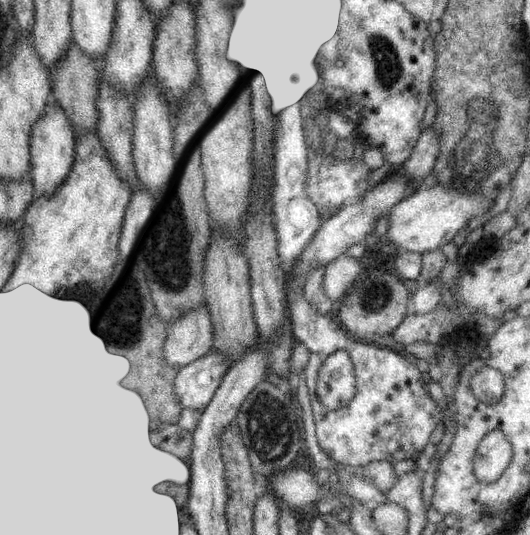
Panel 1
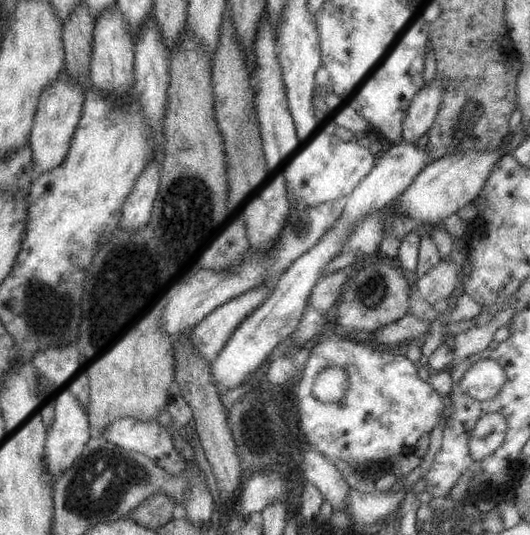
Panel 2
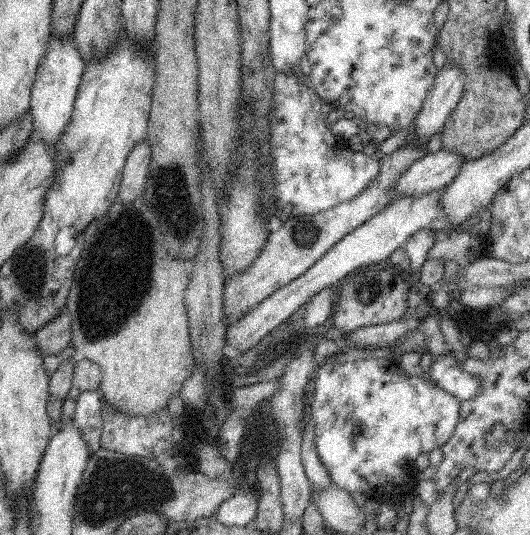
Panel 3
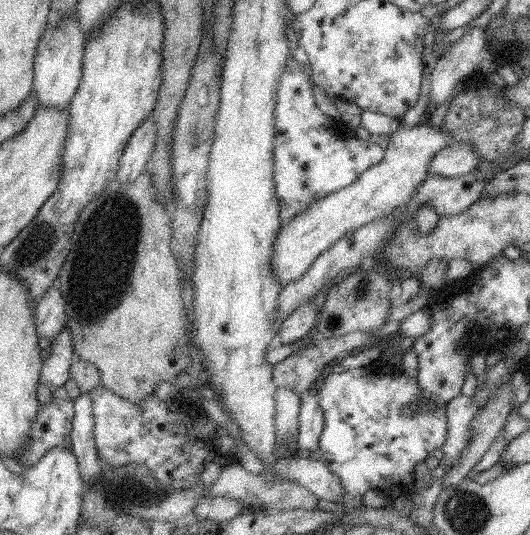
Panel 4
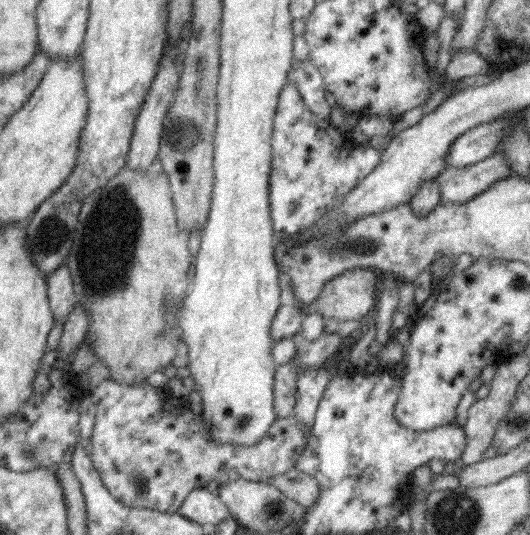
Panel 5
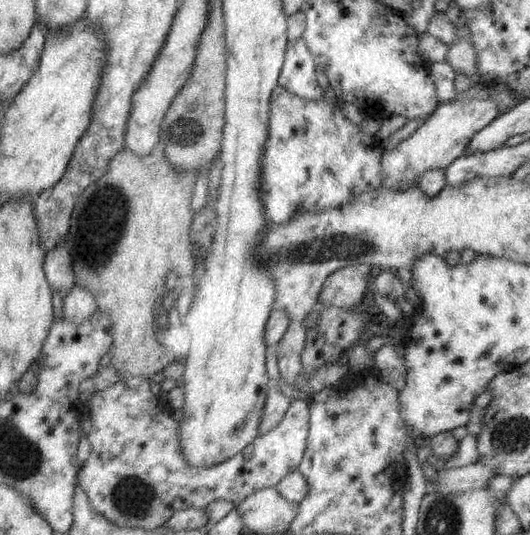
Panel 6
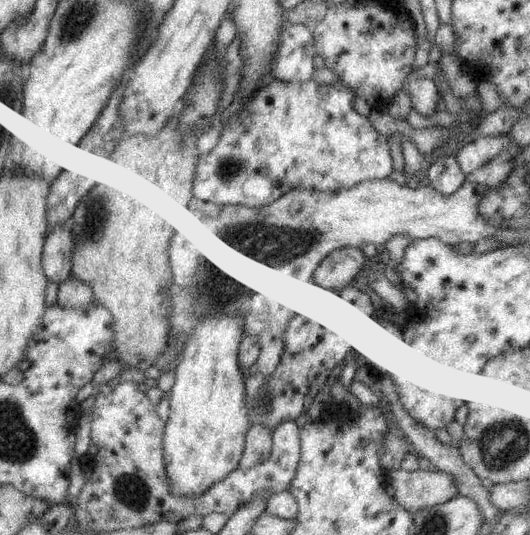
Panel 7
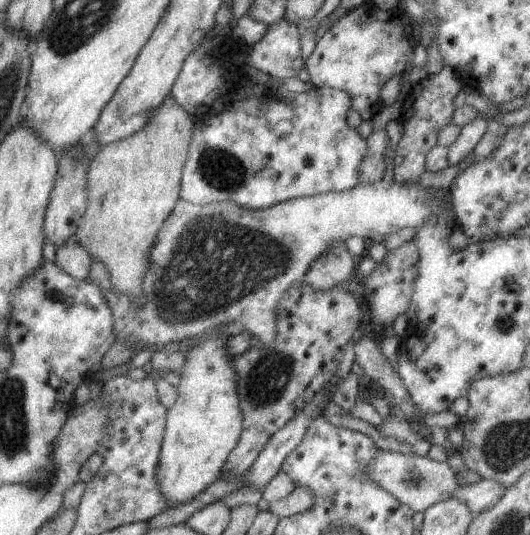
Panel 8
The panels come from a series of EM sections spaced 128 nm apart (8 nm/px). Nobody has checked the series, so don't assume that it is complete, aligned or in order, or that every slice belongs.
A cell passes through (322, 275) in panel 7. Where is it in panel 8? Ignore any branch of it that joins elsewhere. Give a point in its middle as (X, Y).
(333, 268)

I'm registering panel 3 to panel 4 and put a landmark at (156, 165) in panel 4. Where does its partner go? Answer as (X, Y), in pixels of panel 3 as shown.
(163, 172)

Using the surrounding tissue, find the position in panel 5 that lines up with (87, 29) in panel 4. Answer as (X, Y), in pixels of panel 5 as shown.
(88, 14)

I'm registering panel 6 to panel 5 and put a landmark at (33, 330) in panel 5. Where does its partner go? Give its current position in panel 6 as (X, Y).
(34, 335)

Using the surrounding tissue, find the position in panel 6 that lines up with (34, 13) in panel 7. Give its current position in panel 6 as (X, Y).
(27, 20)

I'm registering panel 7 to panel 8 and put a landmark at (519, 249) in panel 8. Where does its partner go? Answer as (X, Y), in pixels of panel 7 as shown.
(529, 250)

